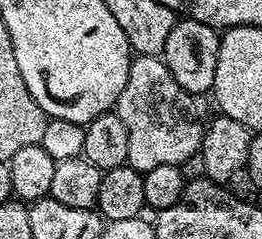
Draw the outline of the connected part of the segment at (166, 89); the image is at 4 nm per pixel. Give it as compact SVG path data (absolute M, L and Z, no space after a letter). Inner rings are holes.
M136 55L130 65L130 77L126 77L126 89L118 97L115 112L122 117L122 125L126 125L126 134L130 141L130 153L127 166L138 172L146 172L158 165L174 165L179 167L186 157L197 154L202 138L202 123L196 120L197 100L188 94L170 73L163 58L155 55Z

